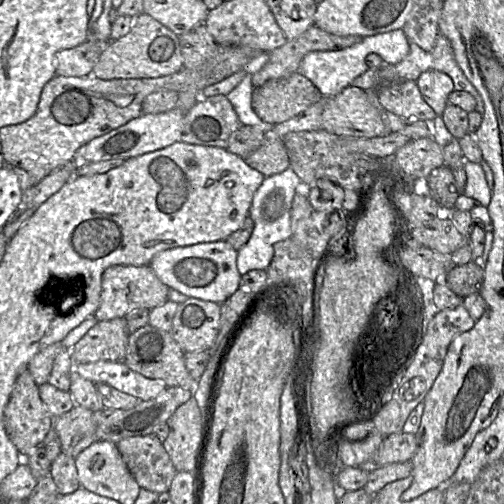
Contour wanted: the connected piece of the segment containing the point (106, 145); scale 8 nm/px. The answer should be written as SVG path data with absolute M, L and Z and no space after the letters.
M175 107L159 114L142 114L81 146L75 153L74 161L99 162L110 159L129 159L163 149L180 140L181 127L186 113Z

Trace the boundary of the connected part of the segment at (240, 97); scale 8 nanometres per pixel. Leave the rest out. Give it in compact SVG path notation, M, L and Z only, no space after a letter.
M246 74L242 81L226 95L242 125L255 126L266 135L271 135L274 125L263 122L252 108L252 75Z

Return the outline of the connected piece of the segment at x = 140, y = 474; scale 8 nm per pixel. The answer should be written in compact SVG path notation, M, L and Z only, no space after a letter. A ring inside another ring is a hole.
M154 434L127 437L116 446L142 489L158 494L169 491L177 470Z

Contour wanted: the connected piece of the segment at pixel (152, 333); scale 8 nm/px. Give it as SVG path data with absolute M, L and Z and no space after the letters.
M147 324L130 333L124 362L130 369L147 378L162 379L168 387L179 386L186 390L193 390L197 380L189 374L184 355L185 352L170 332Z

